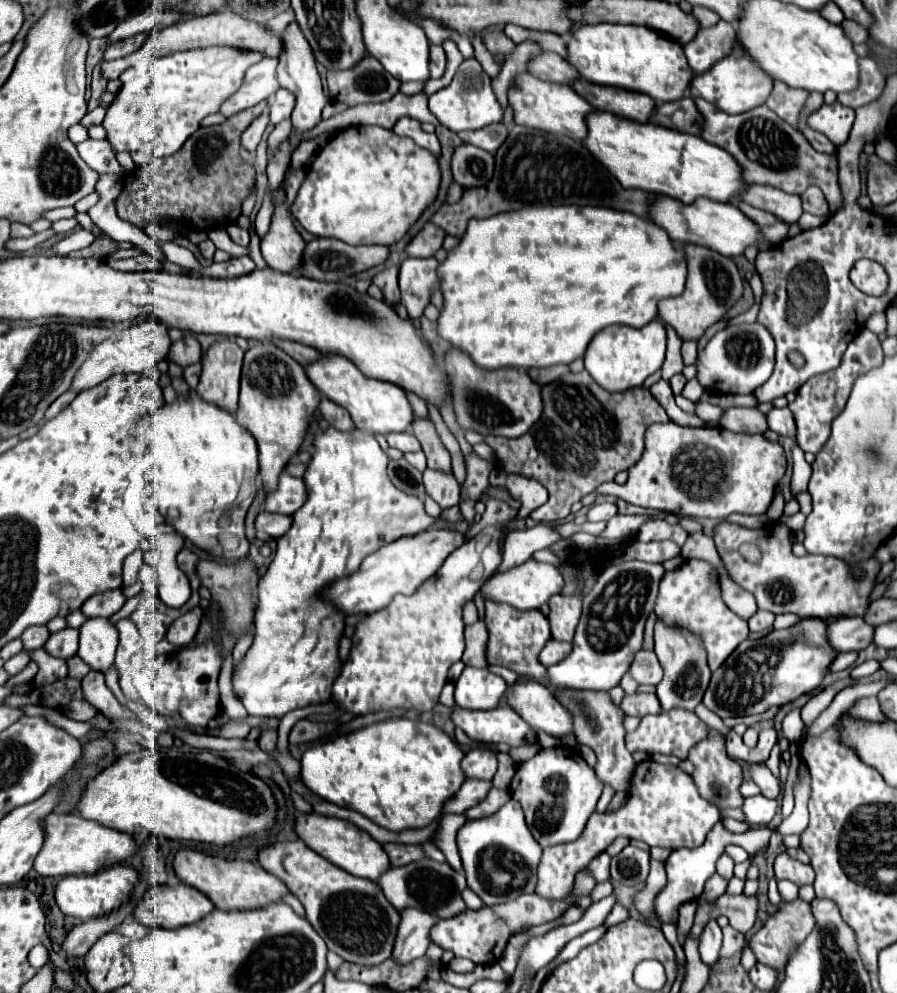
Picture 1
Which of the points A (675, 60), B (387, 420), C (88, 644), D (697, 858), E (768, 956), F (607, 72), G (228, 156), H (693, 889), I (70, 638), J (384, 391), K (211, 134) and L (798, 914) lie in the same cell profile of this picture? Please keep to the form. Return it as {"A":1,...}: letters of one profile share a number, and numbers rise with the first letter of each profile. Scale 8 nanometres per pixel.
{"A":1,"B":2,"C":3,"D":4,"E":5,"F":1,"G":6,"H":4,"I":7,"J":2,"K":6,"L":5}

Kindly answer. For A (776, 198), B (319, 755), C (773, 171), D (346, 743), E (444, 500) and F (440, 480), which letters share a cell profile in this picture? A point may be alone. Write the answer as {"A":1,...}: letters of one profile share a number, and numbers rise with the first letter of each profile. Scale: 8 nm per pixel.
{"A":1,"B":2,"C":3,"D":2,"E":4,"F":4}

